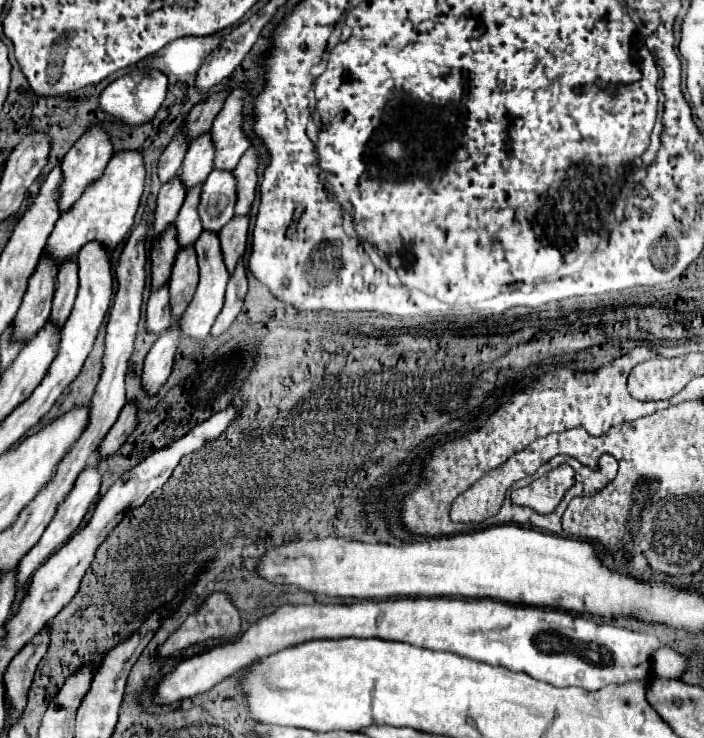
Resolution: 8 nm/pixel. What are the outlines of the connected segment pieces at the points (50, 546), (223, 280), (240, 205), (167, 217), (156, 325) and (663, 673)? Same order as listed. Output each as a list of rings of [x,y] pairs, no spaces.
[[[91,463],[91,465],[87,465],[87,467],[83,469],[83,473],[77,477],[73,491],[71,491],[71,493],[67,495],[67,499],[59,505],[55,517],[53,517],[51,523],[47,525],[47,529],[45,529],[45,533],[41,535],[39,543],[35,543],[35,547],[21,559],[21,565],[19,565],[19,585],[21,585],[21,587],[31,579],[31,575],[35,573],[35,569],[37,569],[45,559],[49,559],[49,555],[53,555],[59,547],[63,547],[63,545],[71,539],[71,535],[79,529],[83,517],[85,517],[87,511],[89,511],[89,505],[97,501],[97,495],[99,495],[99,489],[101,489],[101,481],[103,481],[103,473],[105,473],[105,463]]]
[[[203,229],[199,239],[195,241],[195,249],[197,249],[197,259],[199,259],[199,275],[201,275],[201,279],[199,279],[199,287],[197,287],[197,293],[195,293],[193,301],[187,307],[187,311],[183,313],[179,323],[181,323],[181,329],[183,329],[185,337],[195,337],[195,339],[203,341],[209,335],[217,315],[221,313],[229,273],[227,273],[227,267],[223,263],[223,253],[221,253],[221,245],[219,245],[219,233]]]
[[[249,147],[239,165],[235,167],[235,177],[237,177],[237,191],[239,199],[235,205],[235,215],[245,215],[249,213],[253,201],[255,201],[255,189],[257,189],[257,167],[261,163],[261,155],[255,147]]]
[[[179,173],[167,181],[157,197],[157,211],[155,211],[155,225],[153,229],[159,233],[161,227],[167,227],[175,221],[175,215],[179,213],[179,207],[183,205],[185,199],[185,187],[183,181],[179,179]]]
[[[169,287],[153,291],[147,301],[147,329],[151,333],[163,333],[171,327],[171,307],[169,307]]]
[[[659,647],[653,655],[655,677],[679,679],[687,671],[687,661],[671,647]]]

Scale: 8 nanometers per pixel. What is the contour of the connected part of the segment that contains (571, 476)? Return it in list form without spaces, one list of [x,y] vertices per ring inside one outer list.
[[[559,465],[531,485],[511,493],[515,505],[525,505],[537,513],[551,513],[563,499],[565,491],[575,485],[575,471],[569,465]]]

